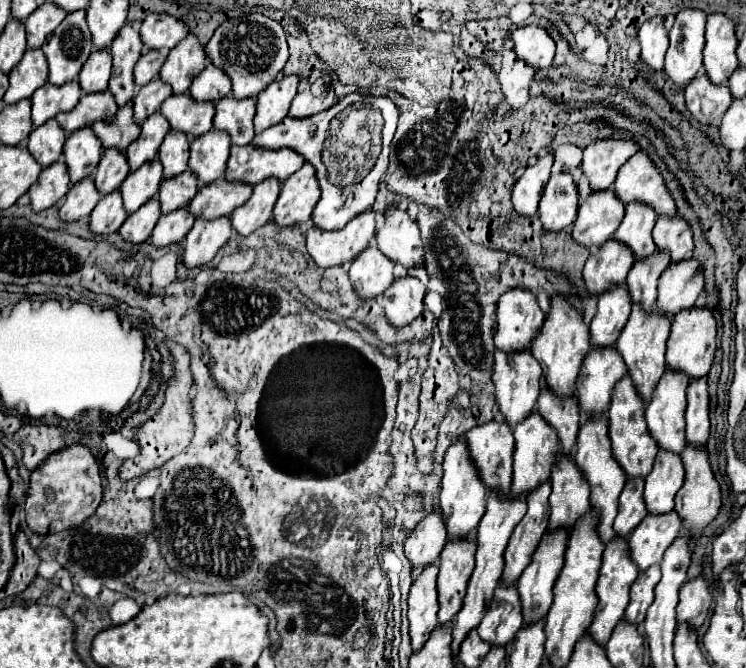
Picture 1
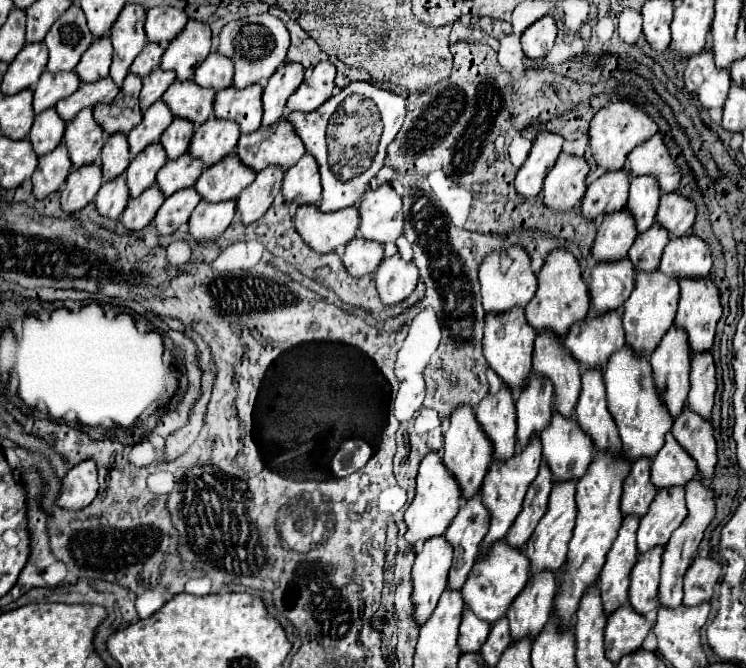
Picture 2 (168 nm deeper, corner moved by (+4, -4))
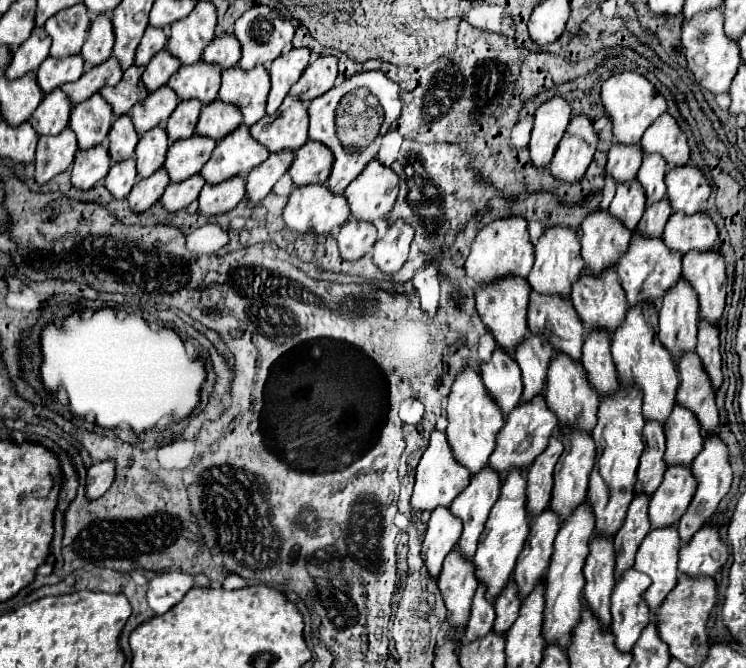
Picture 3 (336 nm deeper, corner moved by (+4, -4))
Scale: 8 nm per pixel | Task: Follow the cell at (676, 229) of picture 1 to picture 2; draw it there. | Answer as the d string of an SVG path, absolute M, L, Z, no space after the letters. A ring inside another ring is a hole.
M678 191L662 193L656 221L662 223L662 227L668 229L672 237L688 235L690 227L694 225L694 217L696 217L694 201L690 201Z

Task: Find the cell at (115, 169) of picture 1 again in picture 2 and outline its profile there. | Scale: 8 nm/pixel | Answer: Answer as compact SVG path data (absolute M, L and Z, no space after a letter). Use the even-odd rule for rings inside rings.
M114 133L108 137L102 153L100 153L104 181L110 181L124 173L130 163L130 147L124 133Z

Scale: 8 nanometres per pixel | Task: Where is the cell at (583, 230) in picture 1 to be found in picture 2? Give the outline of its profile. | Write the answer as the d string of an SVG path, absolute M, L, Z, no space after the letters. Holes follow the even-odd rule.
M626 169L606 171L588 185L582 199L582 211L588 219L600 219L604 213L618 211L628 201L630 173Z

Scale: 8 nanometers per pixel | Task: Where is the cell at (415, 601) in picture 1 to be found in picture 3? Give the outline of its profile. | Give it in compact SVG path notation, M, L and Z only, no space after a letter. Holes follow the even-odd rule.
M438 507L436 511L432 511L420 555L428 573L432 573L434 579L440 577L440 567L446 555L458 545L460 535L462 535L462 523L450 513L450 509Z

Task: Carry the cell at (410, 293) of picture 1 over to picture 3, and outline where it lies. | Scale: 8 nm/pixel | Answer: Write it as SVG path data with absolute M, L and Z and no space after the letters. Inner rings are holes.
M396 221L394 225L390 225L386 237L378 239L374 245L374 253L372 253L374 265L386 275L398 273L408 259L412 237L414 237L414 229L408 227L406 223Z

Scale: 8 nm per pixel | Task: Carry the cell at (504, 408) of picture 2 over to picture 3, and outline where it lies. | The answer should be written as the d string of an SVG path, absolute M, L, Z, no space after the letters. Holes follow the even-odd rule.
M496 349L488 363L482 363L480 375L488 395L500 407L504 419L518 407L522 395L520 367L512 355Z

